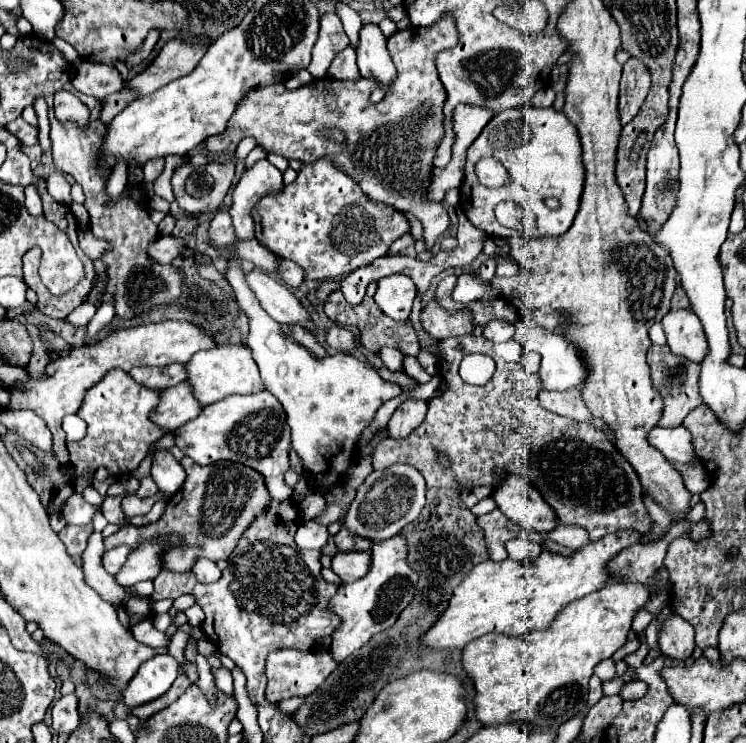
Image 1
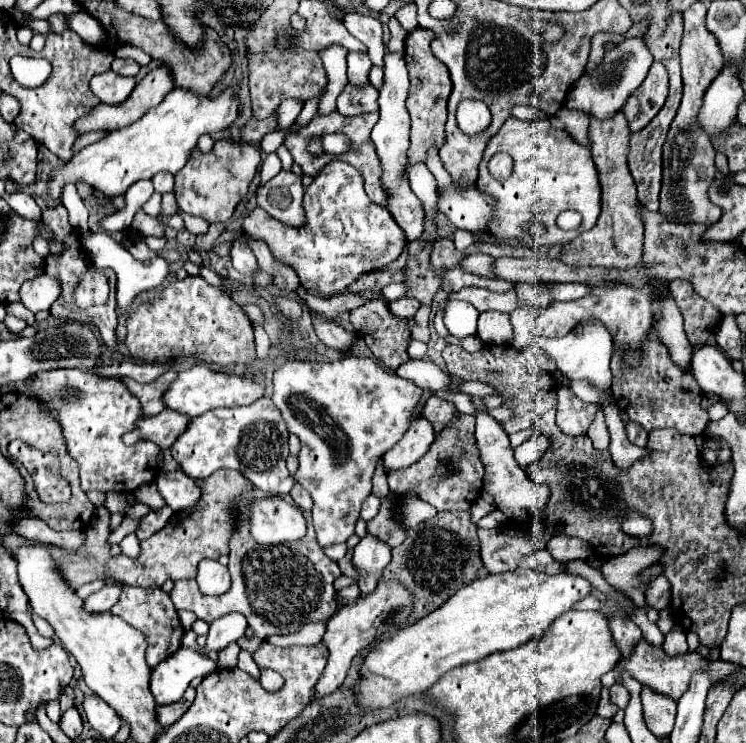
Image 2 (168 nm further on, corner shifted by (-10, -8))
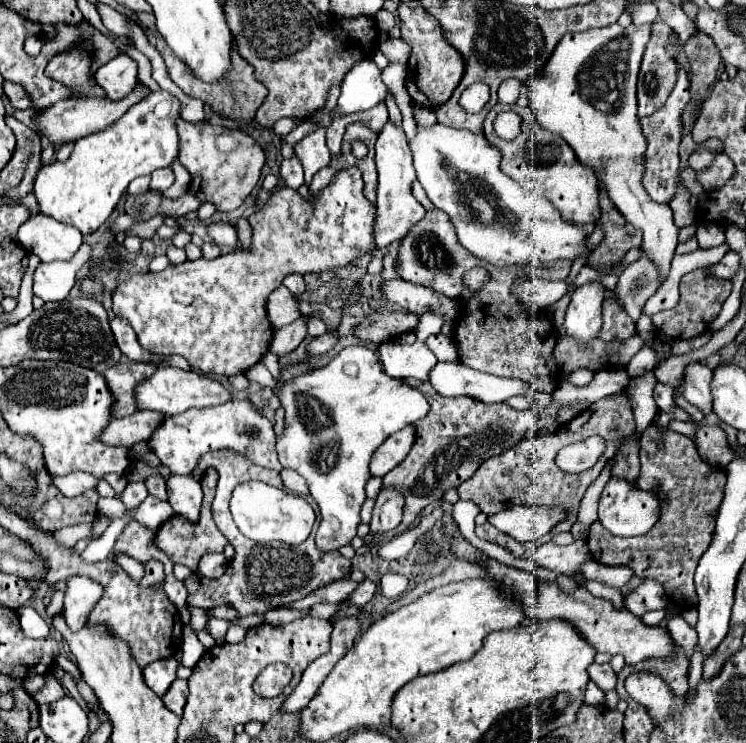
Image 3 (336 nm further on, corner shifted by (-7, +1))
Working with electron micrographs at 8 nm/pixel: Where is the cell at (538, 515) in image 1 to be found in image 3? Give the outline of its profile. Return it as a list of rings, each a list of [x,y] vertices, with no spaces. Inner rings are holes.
[[[433,334],[429,336],[427,340],[427,346],[433,354],[437,354],[437,360],[459,360],[457,358],[457,348],[455,348],[455,342],[451,336],[445,336],[445,334]]]

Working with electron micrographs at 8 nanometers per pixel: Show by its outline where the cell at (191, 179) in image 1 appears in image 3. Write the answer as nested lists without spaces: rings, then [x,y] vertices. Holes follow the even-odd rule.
[[[177,118],[175,126],[179,132],[179,160],[183,166],[189,166],[189,174],[191,174],[189,190],[181,198],[175,198],[175,200],[165,198],[163,194],[153,198],[151,192],[147,192],[143,198],[141,194],[139,196],[125,194],[125,212],[135,214],[135,222],[145,222],[153,218],[155,214],[161,214],[163,218],[179,220],[187,212],[197,210],[203,202],[213,202],[217,210],[223,210],[223,212],[239,208],[243,200],[251,194],[255,184],[259,182],[261,168],[265,164],[265,154],[261,146],[243,132],[229,130],[223,126],[213,126],[209,122],[193,124],[183,118]]]

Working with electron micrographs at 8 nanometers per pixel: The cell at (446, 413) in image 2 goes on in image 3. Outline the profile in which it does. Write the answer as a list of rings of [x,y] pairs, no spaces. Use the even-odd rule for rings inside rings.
[[[411,380],[407,384],[423,392],[431,410],[425,418],[413,422],[415,446],[411,448],[411,454],[407,454],[407,458],[383,478],[385,486],[397,486],[405,494],[403,520],[395,528],[397,534],[405,532],[427,504],[441,500],[445,490],[457,488],[461,482],[471,478],[487,458],[499,456],[507,448],[517,446],[529,430],[535,430],[537,424],[537,416],[531,410],[515,410],[509,404],[485,404],[463,396],[445,398],[439,396],[429,382]]]

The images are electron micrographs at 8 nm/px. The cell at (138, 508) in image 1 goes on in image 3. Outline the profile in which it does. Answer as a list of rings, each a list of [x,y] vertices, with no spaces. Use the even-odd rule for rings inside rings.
[[[79,524],[79,526],[71,526],[71,528],[63,528],[63,530],[55,532],[53,538],[61,546],[75,546],[79,540],[83,540],[89,534],[91,534],[91,524]]]

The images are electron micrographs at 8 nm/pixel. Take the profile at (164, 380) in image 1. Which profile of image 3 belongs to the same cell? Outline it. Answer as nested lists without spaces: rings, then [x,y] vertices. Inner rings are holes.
[[[119,362],[103,374],[111,396],[115,398],[115,410],[111,410],[113,418],[123,418],[137,410],[135,386],[143,382],[143,378],[149,378],[155,368],[155,364],[145,362]]]

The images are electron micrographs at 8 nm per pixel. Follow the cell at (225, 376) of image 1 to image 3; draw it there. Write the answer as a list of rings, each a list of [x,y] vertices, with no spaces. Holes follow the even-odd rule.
[[[157,366],[155,374],[151,378],[145,378],[135,388],[135,400],[137,400],[139,410],[153,410],[163,416],[181,414],[183,410],[189,410],[189,408],[217,406],[217,404],[229,402],[231,398],[233,398],[233,394],[227,392],[227,388],[223,388],[217,380],[213,380],[205,374],[197,374],[195,370],[185,372],[185,370],[173,368],[173,366]]]

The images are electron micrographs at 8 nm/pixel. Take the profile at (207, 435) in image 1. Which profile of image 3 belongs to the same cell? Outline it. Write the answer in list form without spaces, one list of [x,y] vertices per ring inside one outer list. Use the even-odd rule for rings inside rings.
[[[231,400],[219,406],[185,410],[183,414],[177,414],[173,418],[163,418],[161,426],[155,428],[151,438],[147,438],[147,444],[155,452],[159,462],[173,474],[191,474],[201,454],[221,448],[233,448],[251,462],[281,472],[281,464],[275,452],[273,426],[249,400]]]

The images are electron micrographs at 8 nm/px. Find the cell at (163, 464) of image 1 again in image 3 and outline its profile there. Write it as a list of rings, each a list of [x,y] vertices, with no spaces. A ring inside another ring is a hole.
[[[171,476],[167,480],[167,494],[169,494],[167,502],[171,504],[175,514],[195,524],[203,500],[201,484],[193,476]]]

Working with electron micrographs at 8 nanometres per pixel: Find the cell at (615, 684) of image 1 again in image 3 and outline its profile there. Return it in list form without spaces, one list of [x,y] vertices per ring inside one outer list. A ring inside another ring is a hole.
[[[589,682],[587,684],[587,690],[585,690],[585,698],[583,698],[585,704],[593,704],[593,706],[603,706],[605,700],[603,700],[603,690],[599,690],[595,686],[595,682]]]

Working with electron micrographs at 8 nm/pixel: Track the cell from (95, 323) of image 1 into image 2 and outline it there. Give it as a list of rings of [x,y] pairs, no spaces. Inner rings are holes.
[[[88,233],[84,237],[84,241],[82,241],[82,247],[88,253],[88,257],[90,257],[90,261],[94,263],[96,269],[110,267],[116,273],[116,279],[118,279],[118,285],[116,285],[116,307],[120,311],[128,311],[130,303],[140,293],[160,287],[170,275],[170,265],[162,257],[154,257],[154,259],[148,259],[148,261],[138,261],[118,241],[114,241],[108,233]]]

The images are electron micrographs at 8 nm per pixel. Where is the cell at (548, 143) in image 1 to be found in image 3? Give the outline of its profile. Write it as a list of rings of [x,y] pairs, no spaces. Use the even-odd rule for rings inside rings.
[[[497,102],[485,118],[485,136],[491,144],[501,148],[501,154],[503,154],[501,170],[507,176],[511,176],[515,182],[519,182],[523,188],[541,192],[547,200],[551,200],[559,208],[563,218],[567,218],[569,222],[575,222],[579,226],[595,224],[599,220],[601,210],[599,210],[599,188],[597,188],[595,172],[585,168],[583,164],[579,164],[575,152],[561,136],[555,136],[555,134],[547,132],[545,128],[541,128],[535,122],[531,108],[519,108],[517,104]],[[503,110],[513,110],[523,118],[523,132],[515,140],[503,140],[493,130],[493,120]]]

